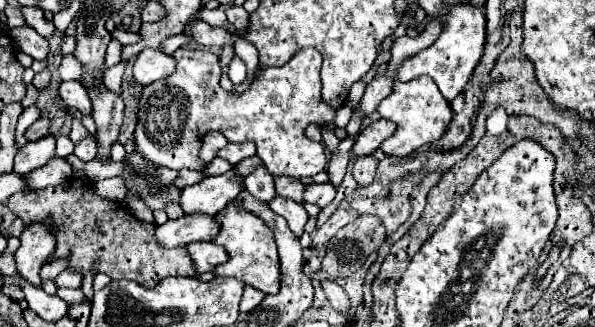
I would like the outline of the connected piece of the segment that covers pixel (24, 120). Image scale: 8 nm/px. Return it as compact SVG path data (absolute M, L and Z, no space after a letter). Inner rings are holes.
M29 106L29 108L25 108L23 112L21 112L21 116L19 116L19 122L17 122L17 142L19 142L19 146L25 146L27 144L27 140L25 140L25 130L35 122L39 118L39 108L37 106Z

